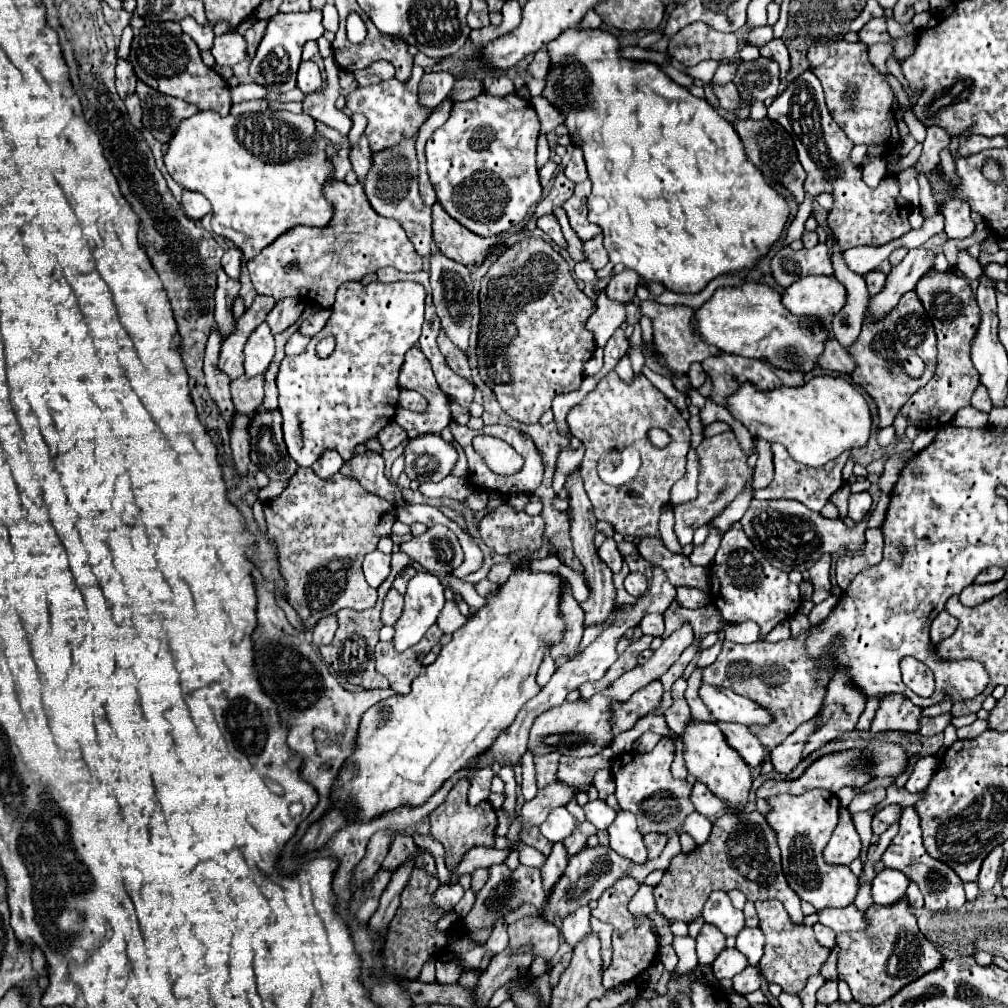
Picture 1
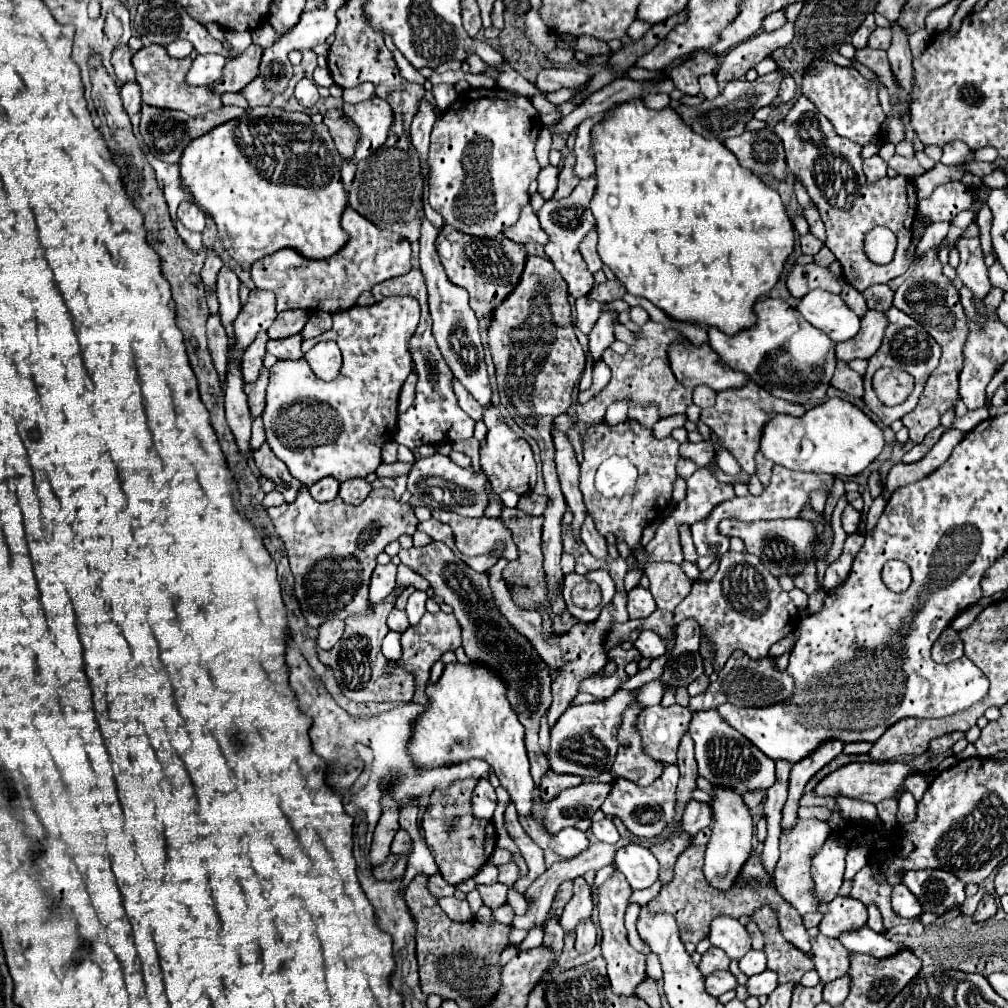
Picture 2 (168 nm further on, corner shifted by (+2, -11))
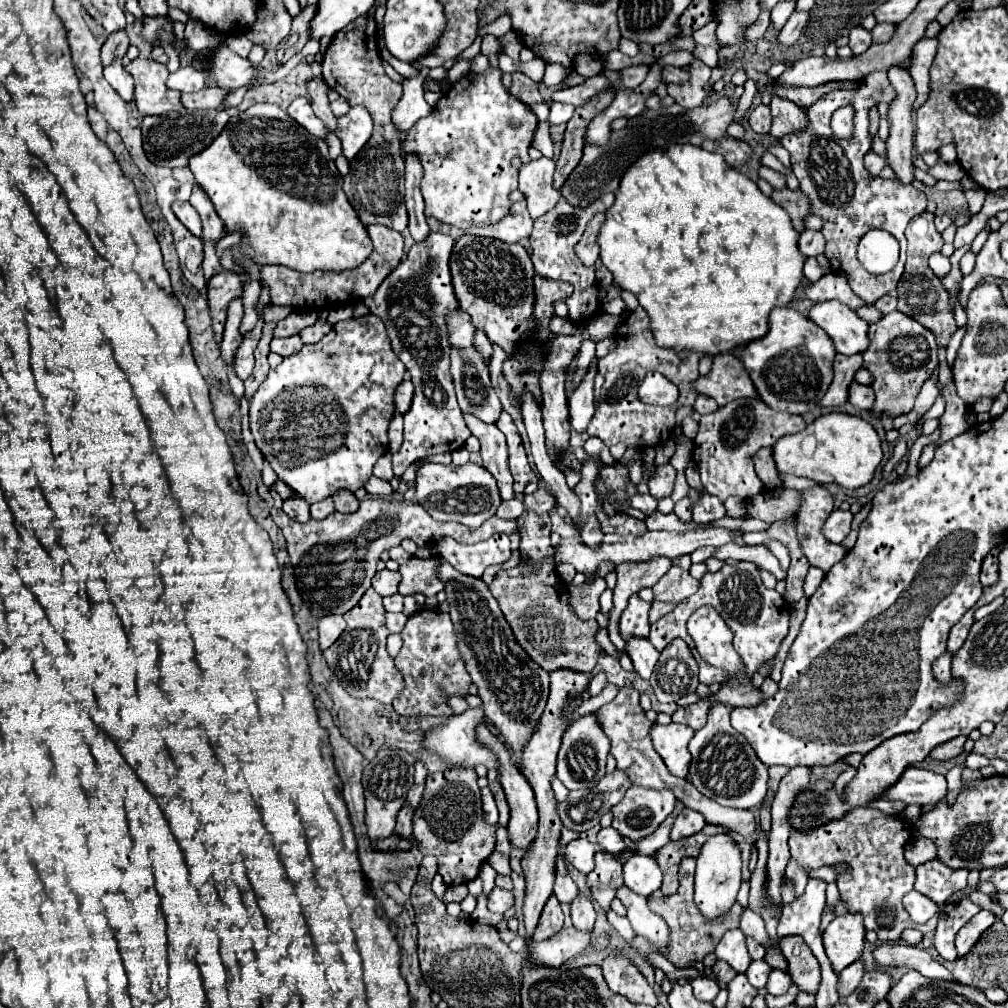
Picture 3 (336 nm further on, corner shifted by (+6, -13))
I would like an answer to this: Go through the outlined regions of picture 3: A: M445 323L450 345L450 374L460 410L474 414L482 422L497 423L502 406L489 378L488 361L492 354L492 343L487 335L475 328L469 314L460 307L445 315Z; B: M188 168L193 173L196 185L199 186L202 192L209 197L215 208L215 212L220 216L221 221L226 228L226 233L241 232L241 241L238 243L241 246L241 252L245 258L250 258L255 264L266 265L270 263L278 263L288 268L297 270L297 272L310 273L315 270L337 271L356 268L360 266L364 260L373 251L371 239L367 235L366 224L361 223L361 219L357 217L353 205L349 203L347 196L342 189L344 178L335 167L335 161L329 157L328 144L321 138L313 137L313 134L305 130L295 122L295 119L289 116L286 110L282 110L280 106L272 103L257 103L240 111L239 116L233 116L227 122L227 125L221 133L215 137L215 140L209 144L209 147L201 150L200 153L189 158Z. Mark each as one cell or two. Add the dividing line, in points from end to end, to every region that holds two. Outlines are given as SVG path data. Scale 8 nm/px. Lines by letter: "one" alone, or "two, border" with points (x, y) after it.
A: two, border (476, 329), (473, 335), (473, 343), (478, 352), (487, 361)
B: one

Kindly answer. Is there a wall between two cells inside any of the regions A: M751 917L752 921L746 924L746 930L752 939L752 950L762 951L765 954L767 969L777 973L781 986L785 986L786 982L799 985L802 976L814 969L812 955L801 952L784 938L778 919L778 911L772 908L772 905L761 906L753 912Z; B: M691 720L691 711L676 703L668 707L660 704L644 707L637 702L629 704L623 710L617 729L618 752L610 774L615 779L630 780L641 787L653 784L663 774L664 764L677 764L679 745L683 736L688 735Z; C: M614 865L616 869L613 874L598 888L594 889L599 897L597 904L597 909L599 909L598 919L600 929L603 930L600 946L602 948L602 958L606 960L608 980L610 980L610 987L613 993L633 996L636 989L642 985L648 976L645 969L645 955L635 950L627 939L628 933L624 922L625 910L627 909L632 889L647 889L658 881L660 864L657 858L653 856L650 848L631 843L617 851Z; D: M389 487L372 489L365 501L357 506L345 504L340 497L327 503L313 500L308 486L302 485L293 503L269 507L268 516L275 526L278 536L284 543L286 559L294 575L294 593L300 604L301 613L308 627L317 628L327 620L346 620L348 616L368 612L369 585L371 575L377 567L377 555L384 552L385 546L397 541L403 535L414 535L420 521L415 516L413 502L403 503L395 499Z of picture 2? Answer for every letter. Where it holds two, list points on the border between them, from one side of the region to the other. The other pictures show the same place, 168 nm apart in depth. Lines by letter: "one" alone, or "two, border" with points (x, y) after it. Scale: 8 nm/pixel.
A: two, border (752, 921), (755, 922), (762, 934), (762, 950)
B: two, border (644, 707), (636, 720), (636, 727), (641, 736), (643, 749), (664, 763)
C: two, border (615, 869), (624, 876), (632, 888)
D: one

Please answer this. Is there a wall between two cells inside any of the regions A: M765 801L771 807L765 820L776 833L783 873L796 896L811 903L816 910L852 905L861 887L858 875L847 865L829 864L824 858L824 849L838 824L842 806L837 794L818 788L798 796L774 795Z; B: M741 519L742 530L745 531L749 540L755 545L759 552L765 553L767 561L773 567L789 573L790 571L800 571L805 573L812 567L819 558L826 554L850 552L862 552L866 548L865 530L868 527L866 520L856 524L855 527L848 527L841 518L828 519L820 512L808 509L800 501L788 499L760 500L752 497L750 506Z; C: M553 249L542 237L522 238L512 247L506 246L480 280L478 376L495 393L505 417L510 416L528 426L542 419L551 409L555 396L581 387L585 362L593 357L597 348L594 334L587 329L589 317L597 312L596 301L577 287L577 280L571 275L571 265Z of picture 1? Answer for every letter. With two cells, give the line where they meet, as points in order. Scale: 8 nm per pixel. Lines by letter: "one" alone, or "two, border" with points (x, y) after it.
A: one
B: one
C: one

